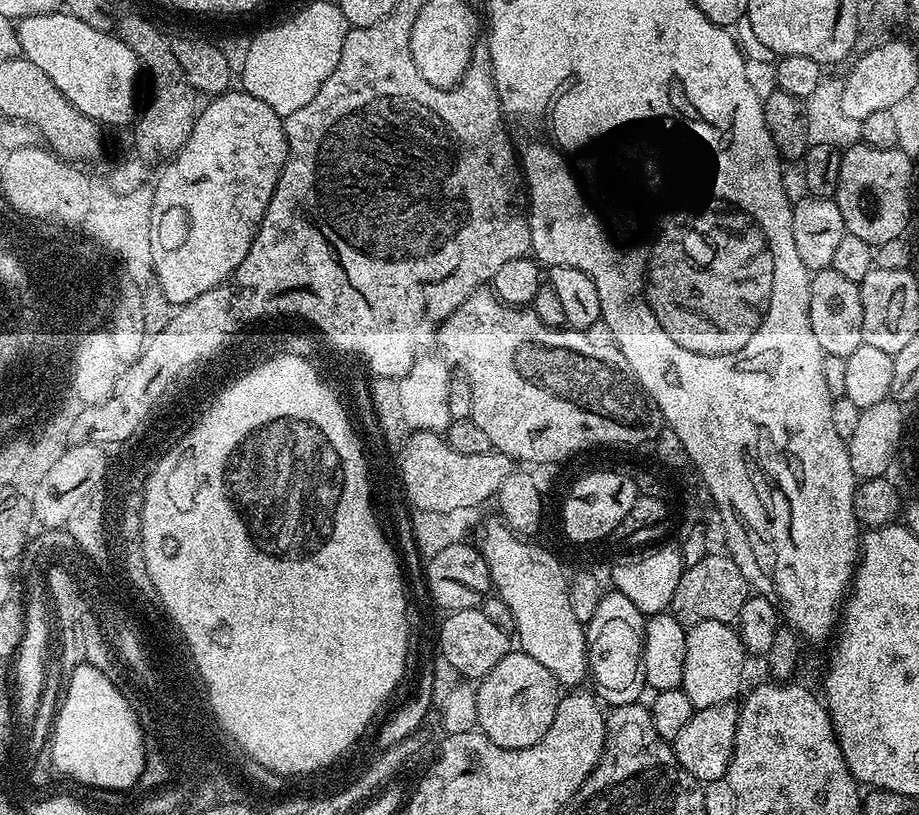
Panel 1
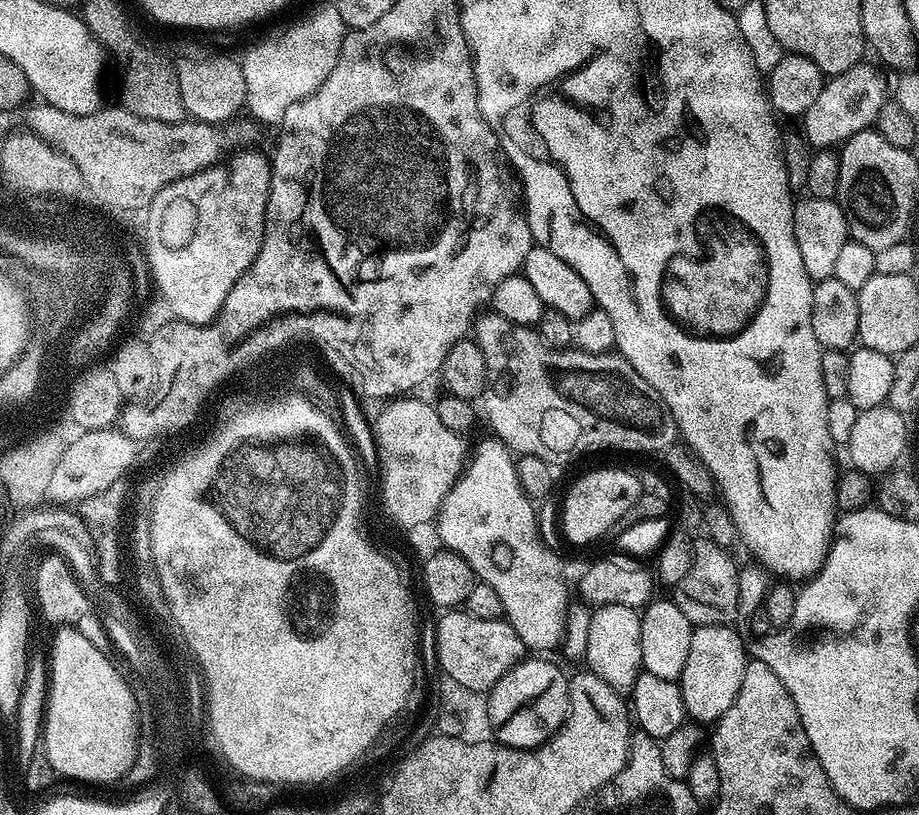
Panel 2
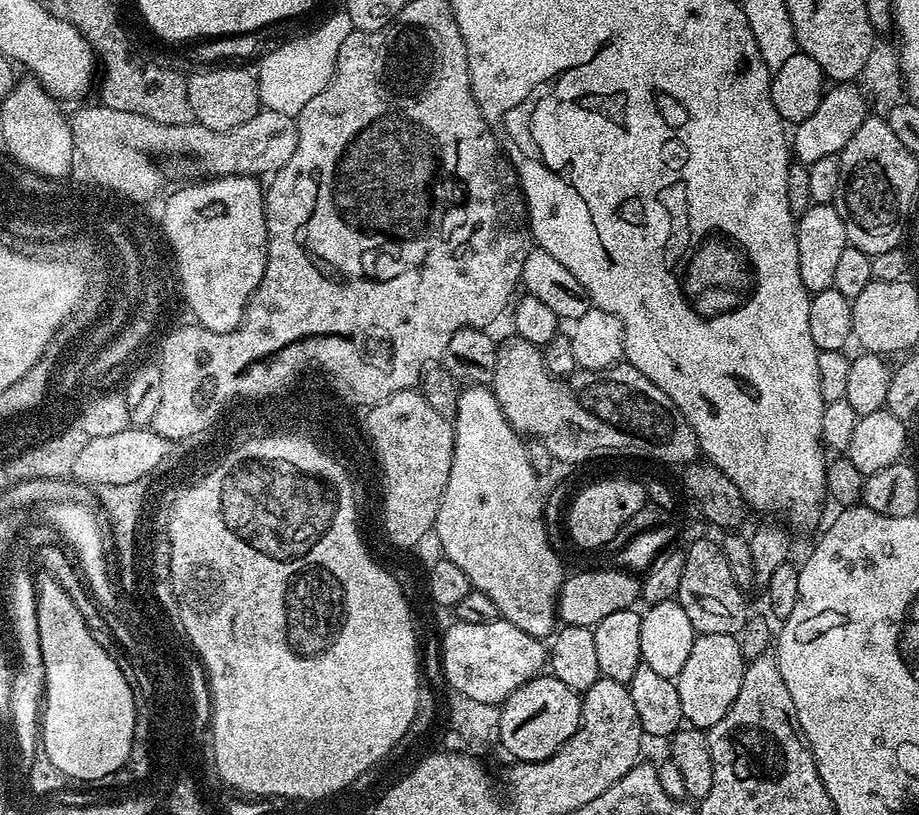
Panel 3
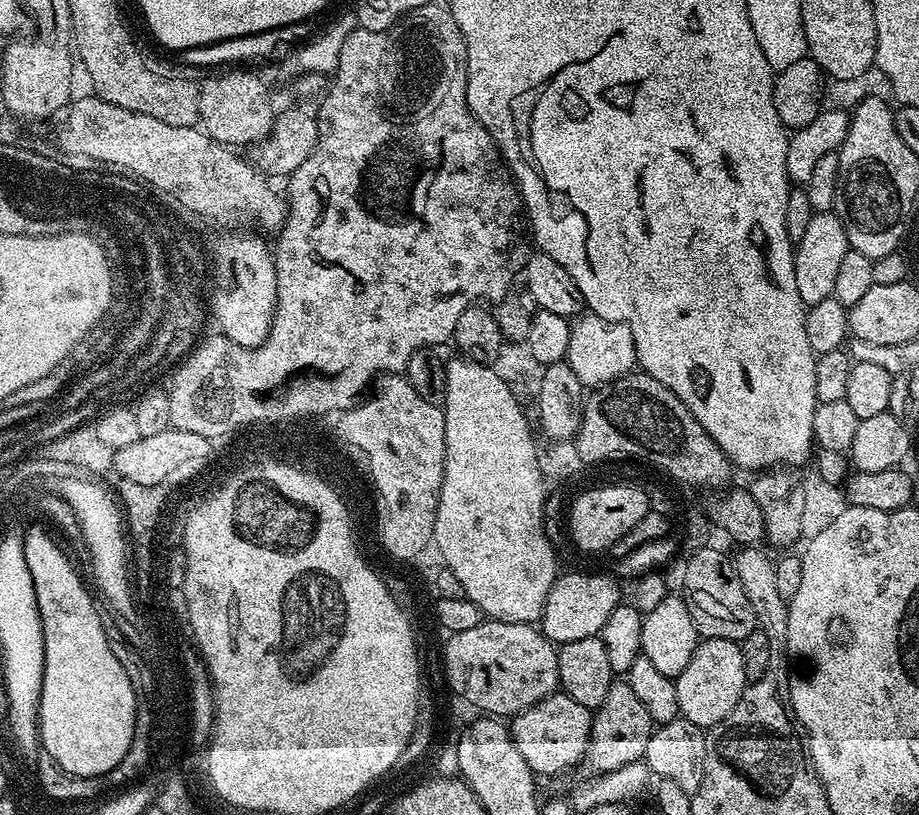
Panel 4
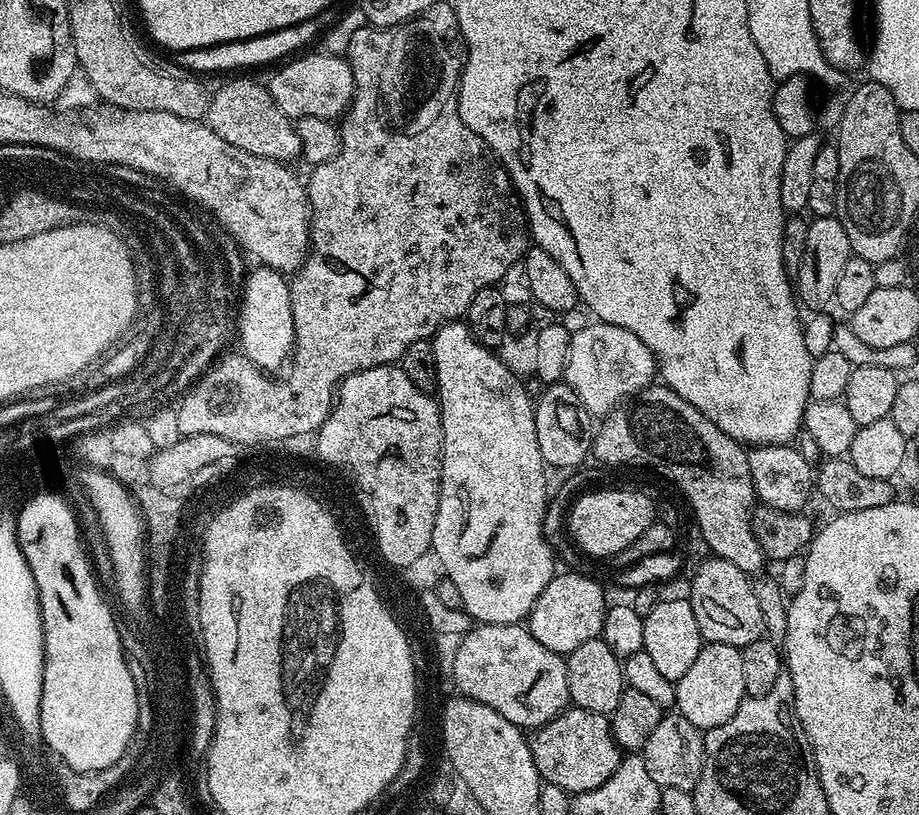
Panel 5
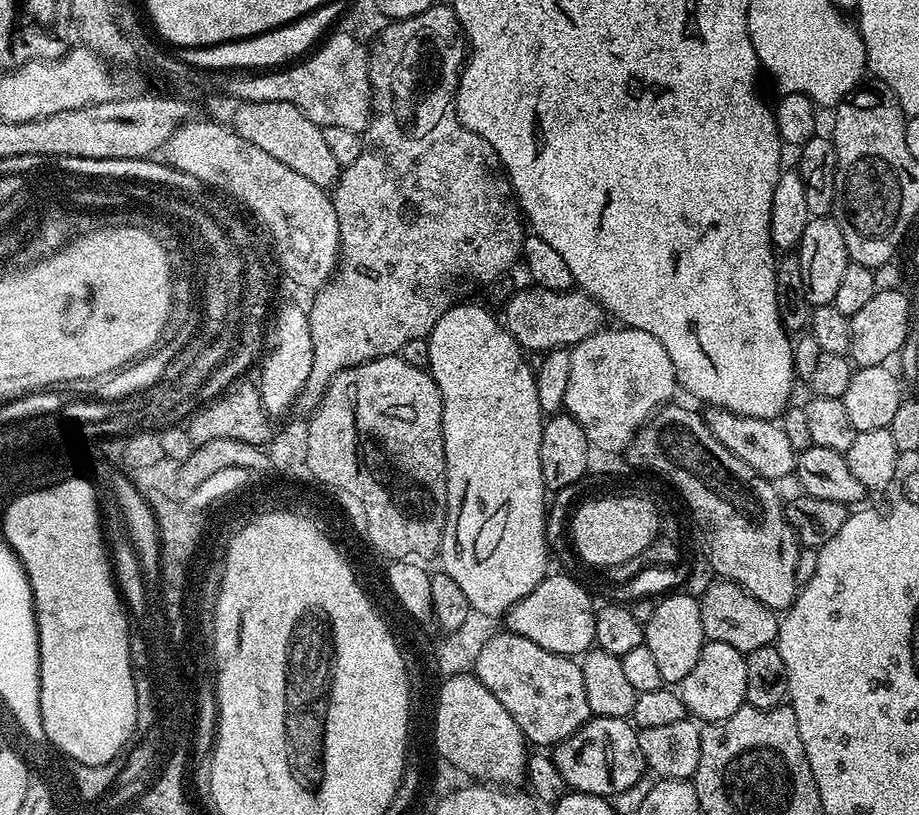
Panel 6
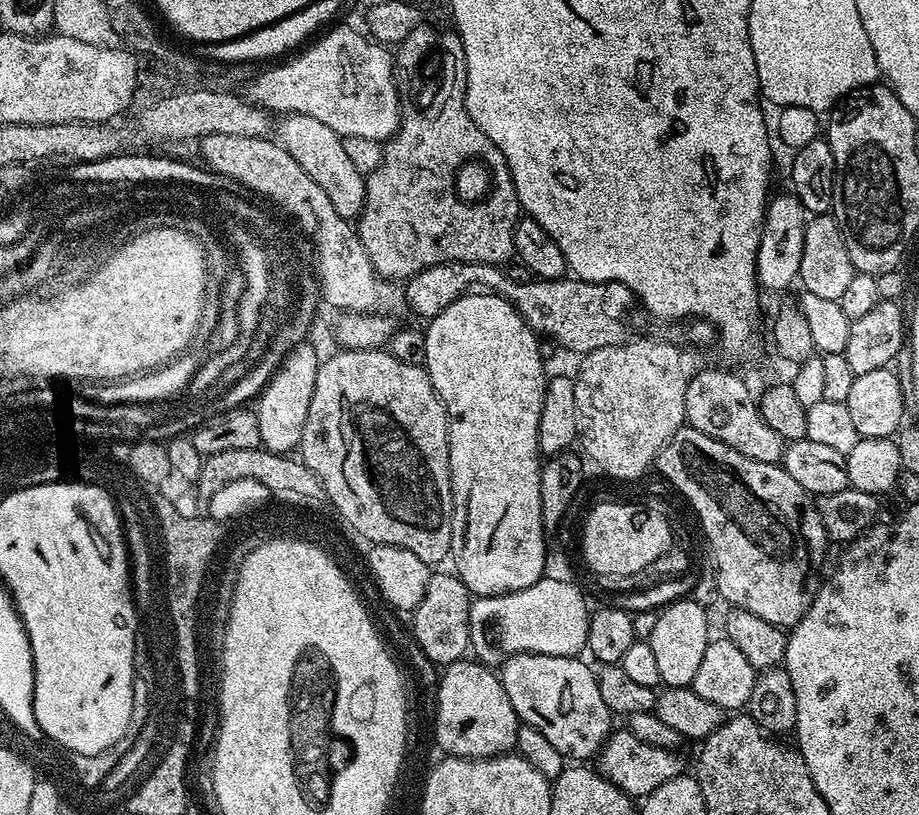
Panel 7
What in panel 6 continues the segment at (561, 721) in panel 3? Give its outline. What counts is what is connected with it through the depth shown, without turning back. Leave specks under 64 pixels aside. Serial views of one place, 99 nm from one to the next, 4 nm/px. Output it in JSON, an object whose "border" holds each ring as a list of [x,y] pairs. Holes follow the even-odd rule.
{"border":[[[592,716],[573,736],[555,745],[550,755],[565,785],[574,792],[615,798],[646,776],[640,737],[625,718]]]}

